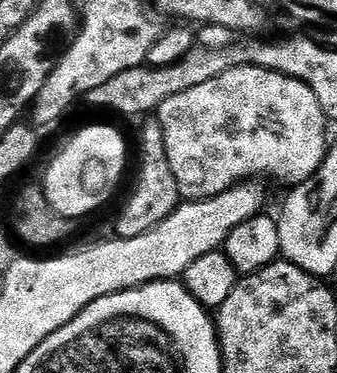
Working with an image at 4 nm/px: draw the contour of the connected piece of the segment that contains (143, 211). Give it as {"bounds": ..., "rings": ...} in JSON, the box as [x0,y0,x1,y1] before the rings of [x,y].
{"bounds":[117,119,183,239],"rings":[[[149,119],[141,129],[141,174],[137,177],[137,186],[133,189],[133,194],[129,197],[129,202],[125,205],[125,210],[117,217],[117,233],[120,239],[135,239],[147,231],[154,229],[163,219],[167,219],[176,211],[178,205],[182,204],[183,198],[175,175],[171,171],[171,163],[167,163],[167,151],[165,150],[165,140],[163,139],[163,127],[156,119]]]}

